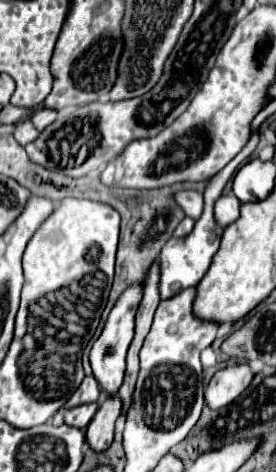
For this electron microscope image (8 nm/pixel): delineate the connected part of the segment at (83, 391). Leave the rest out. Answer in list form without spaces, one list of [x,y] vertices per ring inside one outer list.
[[[88,375],[88,377],[84,377],[82,385],[74,391],[74,395],[68,399],[68,403],[64,405],[64,409],[98,401],[100,395],[102,395],[102,391],[98,391],[98,381],[94,381],[94,375]]]

